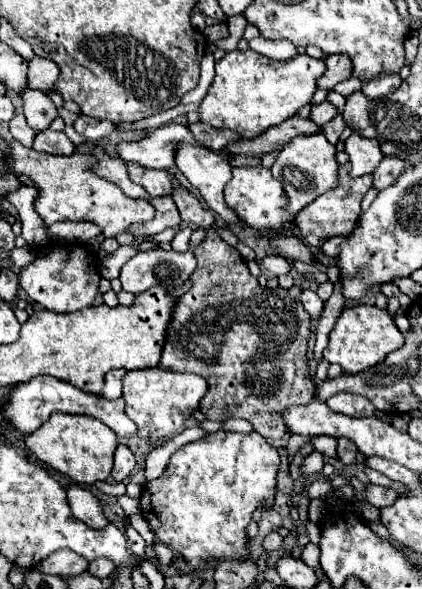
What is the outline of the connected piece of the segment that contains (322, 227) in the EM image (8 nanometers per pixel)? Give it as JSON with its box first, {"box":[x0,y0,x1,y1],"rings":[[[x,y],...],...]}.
{"box":[297,164,373,248],"rings":[[[343,164],[339,166],[339,188],[329,190],[321,196],[317,196],[311,204],[307,204],[299,214],[297,214],[297,226],[301,228],[301,236],[309,242],[309,246],[319,248],[327,238],[333,236],[349,236],[355,230],[355,222],[361,214],[361,200],[365,192],[373,186],[373,176],[361,176],[361,178],[351,178],[349,176],[351,166]]]}

